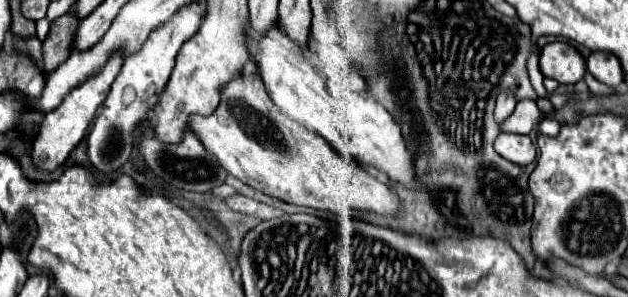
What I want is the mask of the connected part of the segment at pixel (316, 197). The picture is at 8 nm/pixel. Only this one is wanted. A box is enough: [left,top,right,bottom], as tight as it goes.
[191,71,399,275]

